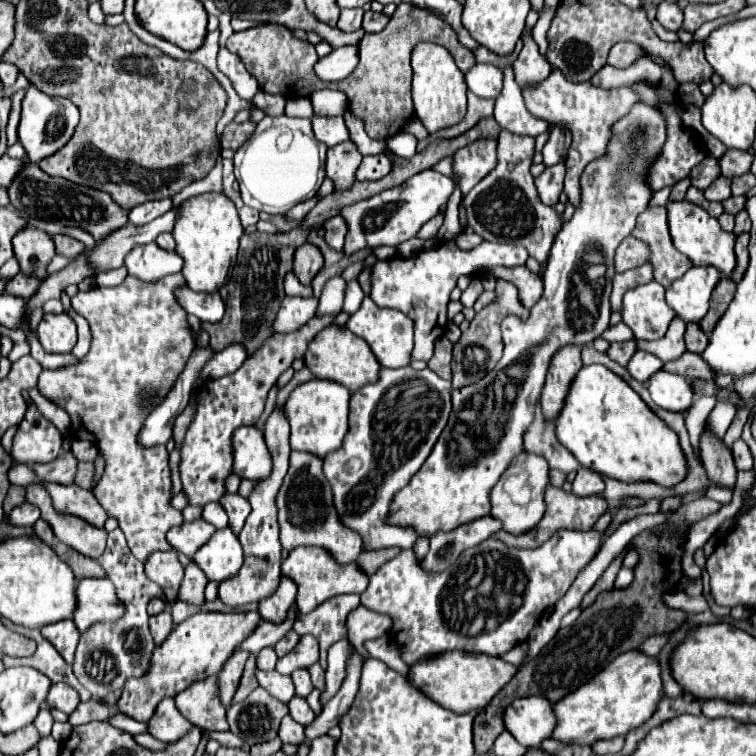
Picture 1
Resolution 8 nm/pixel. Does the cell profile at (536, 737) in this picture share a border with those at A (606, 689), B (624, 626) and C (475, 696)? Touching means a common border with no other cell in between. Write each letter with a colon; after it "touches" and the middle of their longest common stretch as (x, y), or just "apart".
A: touches (555, 718)
B: touches (520, 698)
C: apart

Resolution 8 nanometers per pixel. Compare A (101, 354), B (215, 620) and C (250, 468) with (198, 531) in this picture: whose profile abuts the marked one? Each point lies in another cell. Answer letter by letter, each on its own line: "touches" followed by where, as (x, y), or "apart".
A: touches (166, 535)
B: apart
C: apart

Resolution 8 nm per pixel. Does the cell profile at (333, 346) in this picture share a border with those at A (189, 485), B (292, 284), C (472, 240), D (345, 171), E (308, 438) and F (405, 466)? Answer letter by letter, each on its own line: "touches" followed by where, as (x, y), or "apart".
A: touches (314, 338)
B: apart
C: apart
D: apart
E: touches (334, 382)
F: touches (368, 384)

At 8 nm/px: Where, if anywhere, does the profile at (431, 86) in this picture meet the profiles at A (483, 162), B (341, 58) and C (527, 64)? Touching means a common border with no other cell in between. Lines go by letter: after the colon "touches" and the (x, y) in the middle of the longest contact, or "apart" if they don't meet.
A: apart
B: apart
C: apart

